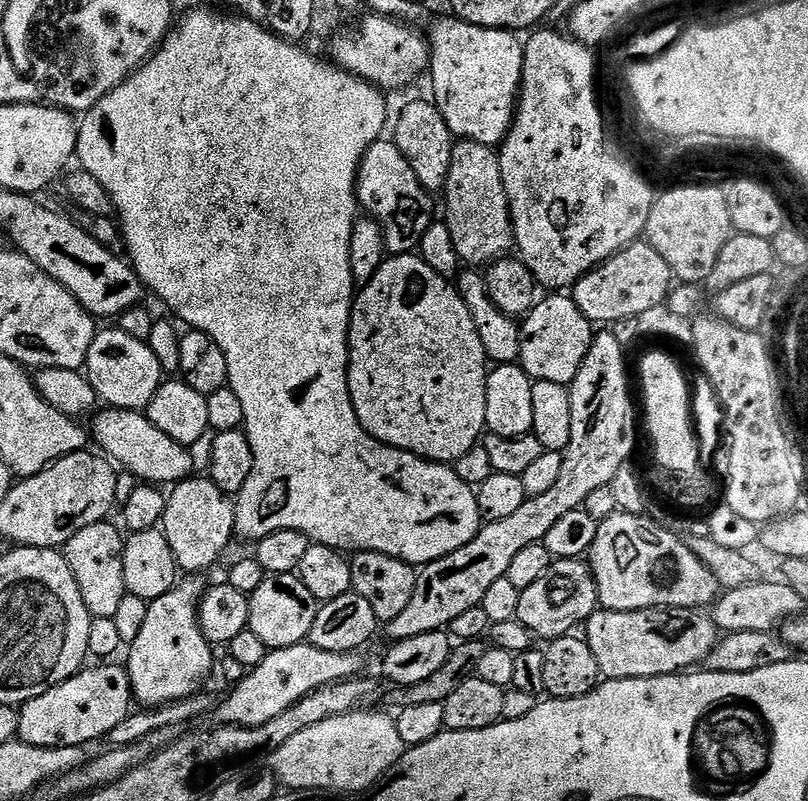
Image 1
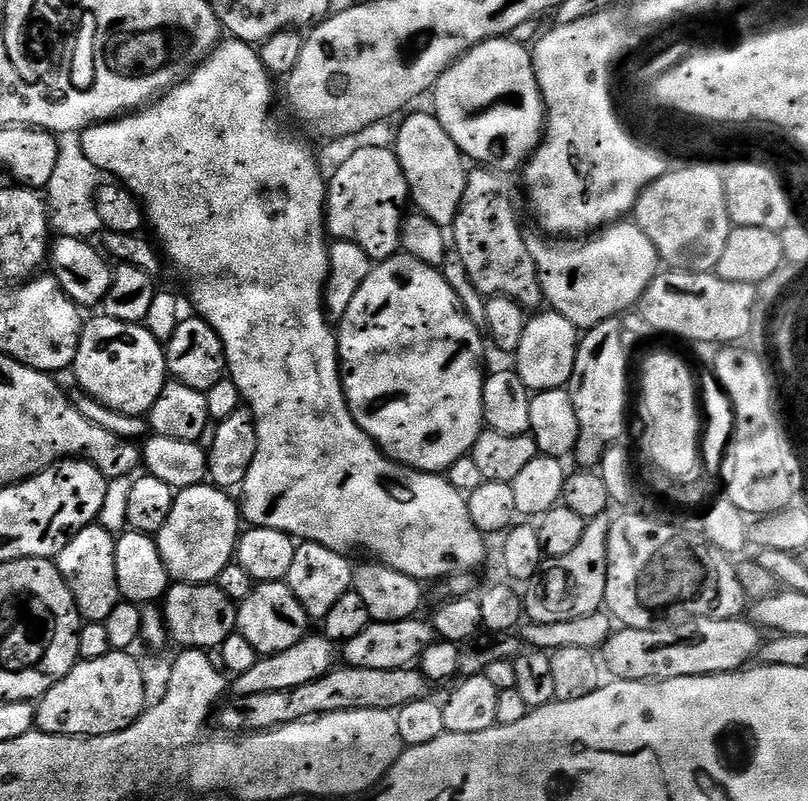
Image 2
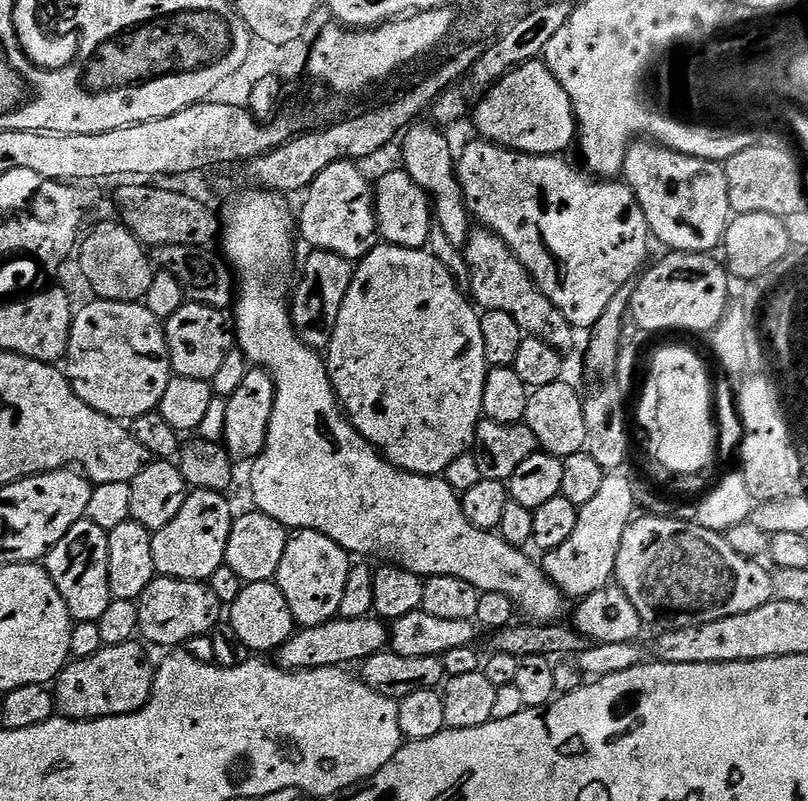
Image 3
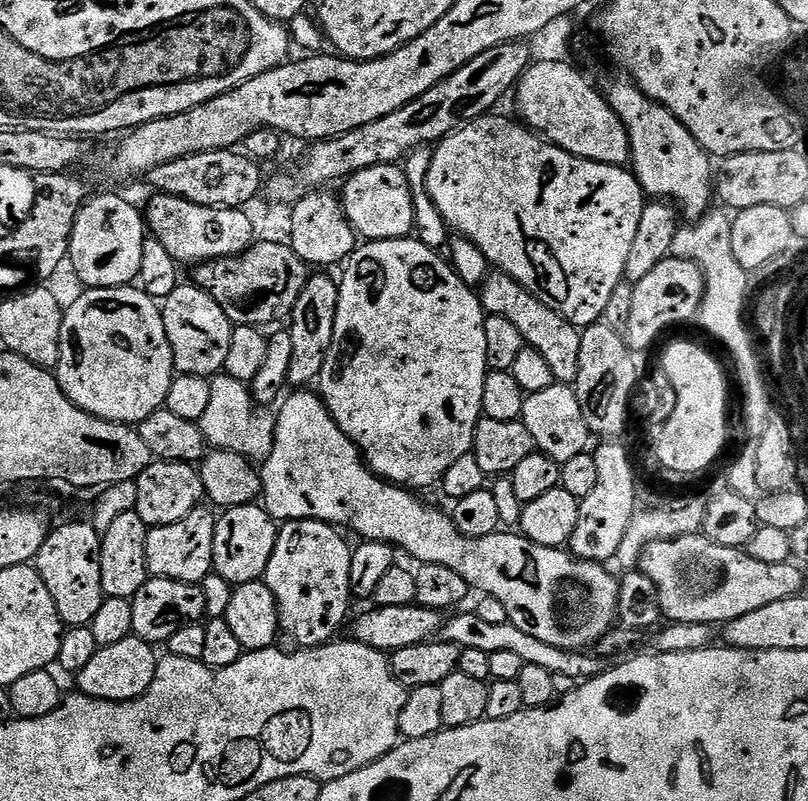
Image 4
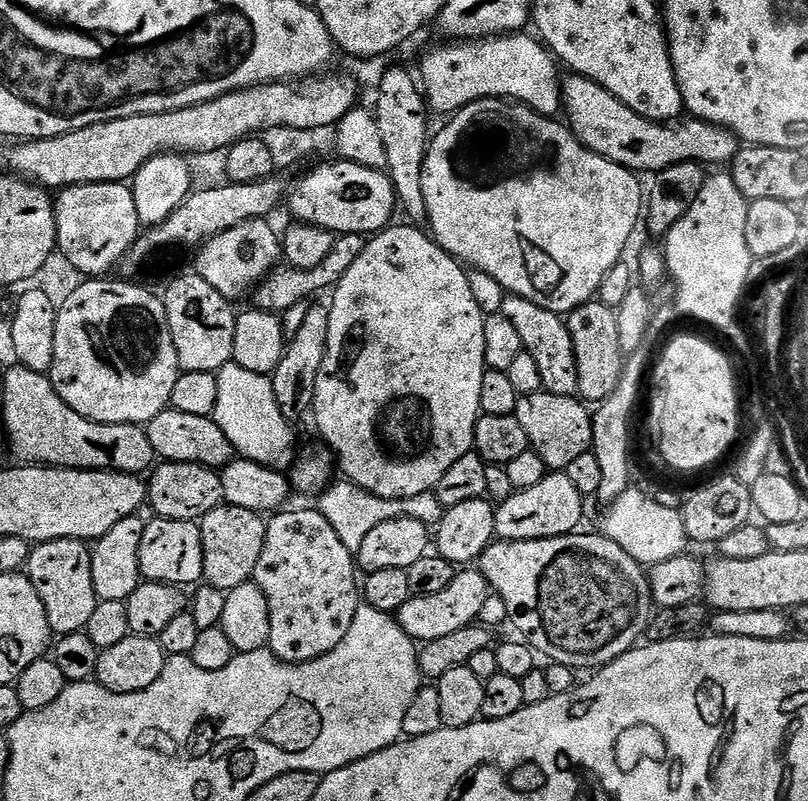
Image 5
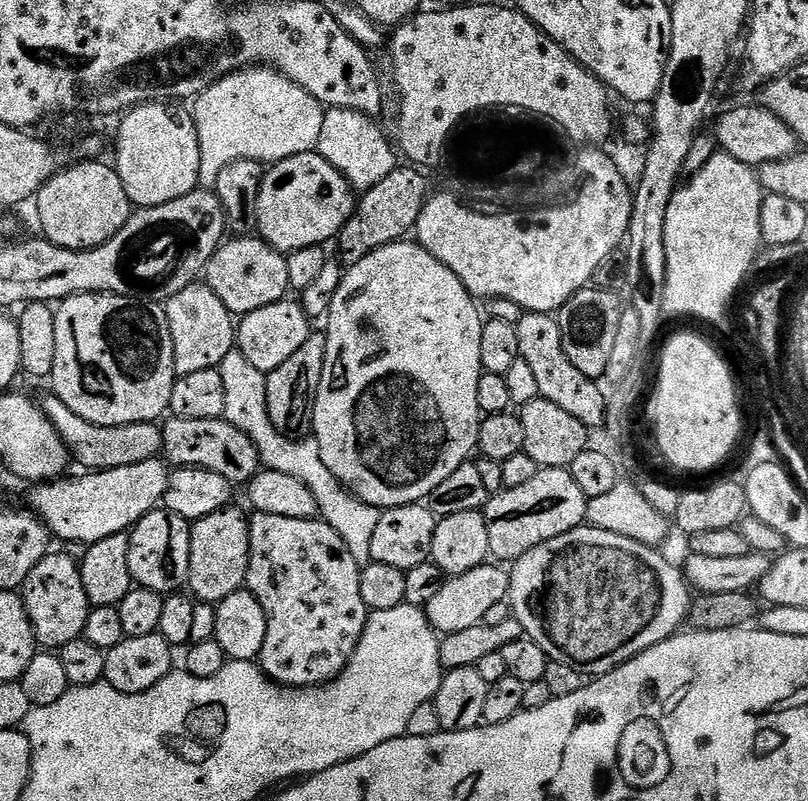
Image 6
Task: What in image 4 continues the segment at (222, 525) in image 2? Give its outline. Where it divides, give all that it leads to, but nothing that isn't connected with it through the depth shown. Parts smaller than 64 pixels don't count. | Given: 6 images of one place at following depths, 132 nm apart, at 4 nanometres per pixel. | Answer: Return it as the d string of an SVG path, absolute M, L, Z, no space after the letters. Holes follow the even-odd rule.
M207 507L195 508L182 522L170 526L148 529L146 538L146 562L152 576L170 578L187 584L200 584L206 577L213 575L214 534L216 533L215 515L207 512Z

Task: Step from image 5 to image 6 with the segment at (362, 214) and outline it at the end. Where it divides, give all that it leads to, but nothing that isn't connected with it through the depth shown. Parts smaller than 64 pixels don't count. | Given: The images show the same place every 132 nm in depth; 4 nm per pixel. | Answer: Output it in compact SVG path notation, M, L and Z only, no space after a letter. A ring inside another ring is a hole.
M318 151L294 154L285 160L277 160L265 171L256 199L255 231L271 248L277 248L285 254L302 250L306 246L324 246L327 245L327 240L335 241L339 237L342 226L346 226L346 222L354 214L357 199L357 193L347 178L326 158L320 156Z

